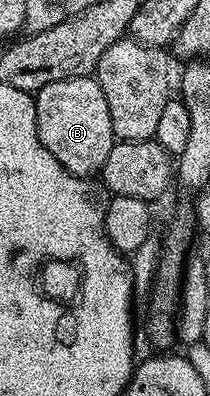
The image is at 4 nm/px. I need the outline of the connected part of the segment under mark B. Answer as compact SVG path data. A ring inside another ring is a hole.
M86 75L53 81L34 92L33 98L37 133L45 149L49 149L60 165L77 177L86 179L102 172L105 157L109 157L109 149L113 149L117 140L113 121L109 121L109 104L98 81Z

